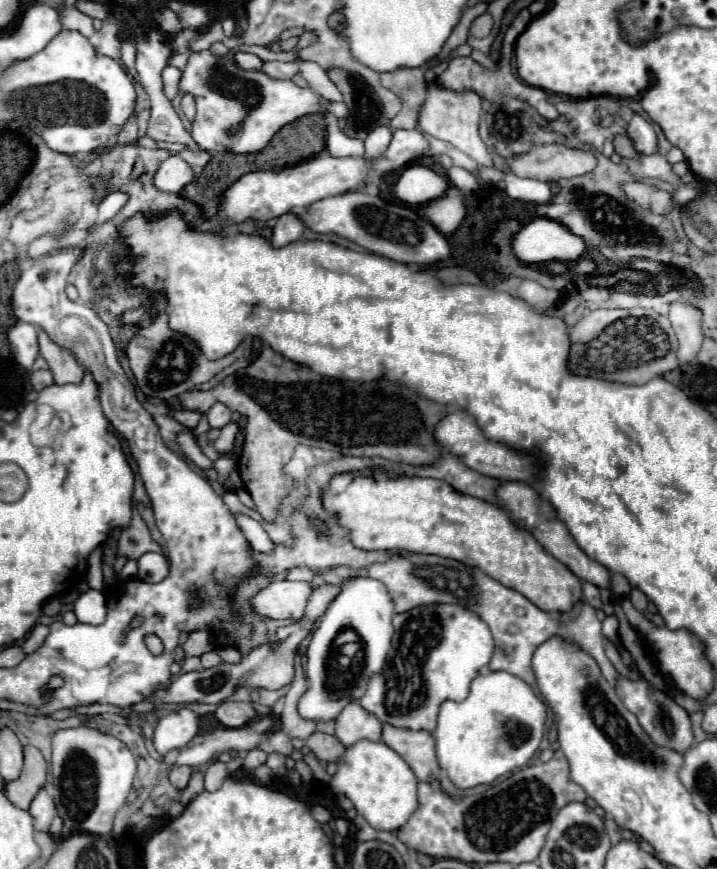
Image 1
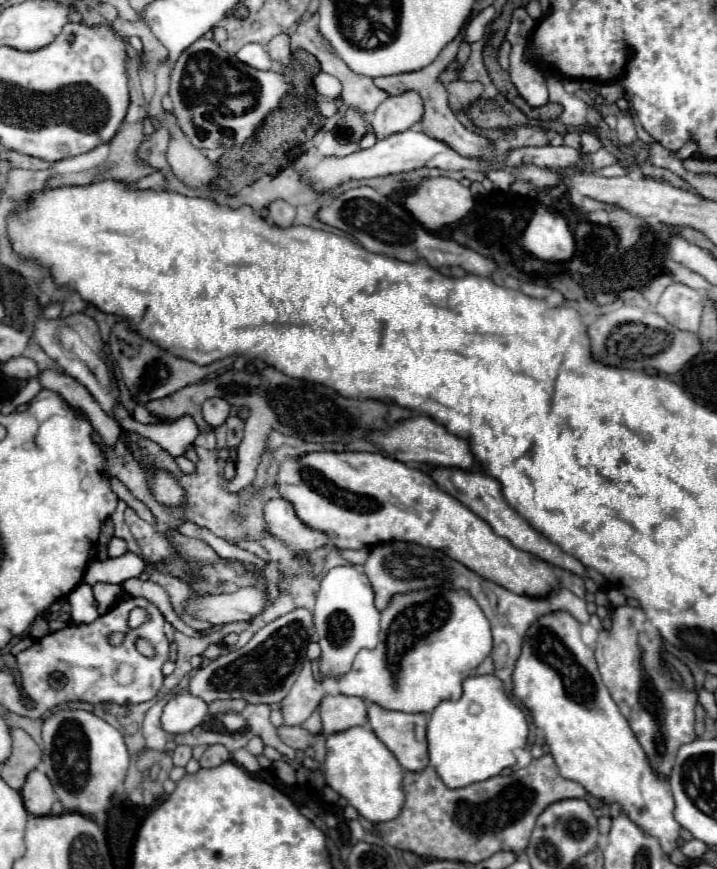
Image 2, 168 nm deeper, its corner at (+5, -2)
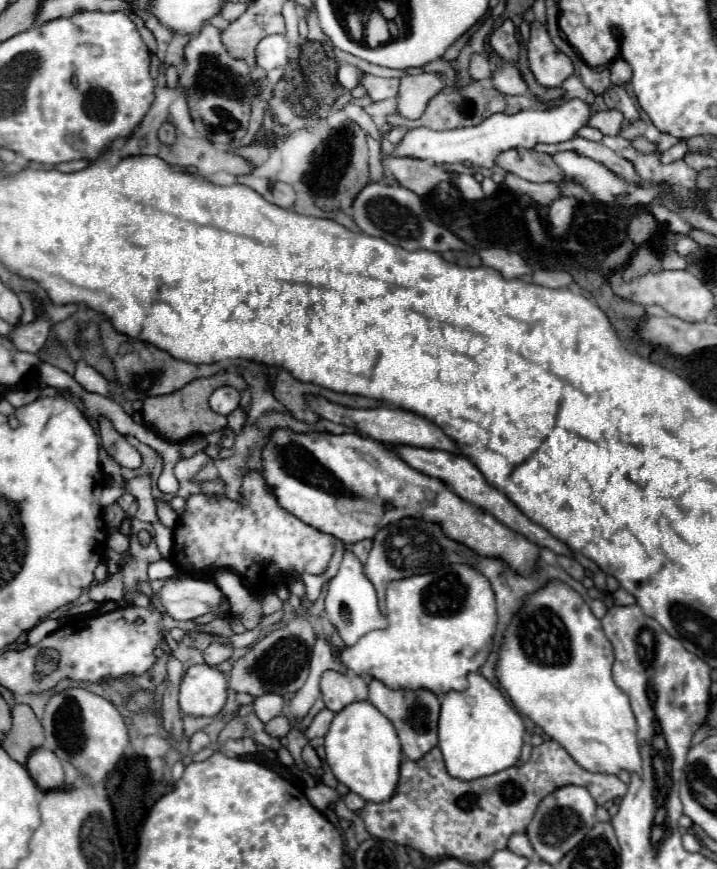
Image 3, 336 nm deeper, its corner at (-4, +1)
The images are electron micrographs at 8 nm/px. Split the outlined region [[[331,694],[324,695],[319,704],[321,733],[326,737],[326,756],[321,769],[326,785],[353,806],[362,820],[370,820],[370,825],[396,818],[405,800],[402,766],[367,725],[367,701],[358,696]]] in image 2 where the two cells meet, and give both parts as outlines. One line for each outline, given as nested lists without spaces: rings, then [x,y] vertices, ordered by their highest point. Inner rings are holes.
[[[332,693],[324,695],[319,711],[325,735],[346,731],[348,728],[367,725],[367,701],[358,696]]]
[[[369,725],[348,728],[325,737],[326,756],[321,770],[326,785],[353,806],[362,820],[370,820],[370,825],[396,818],[405,800],[403,768]]]

